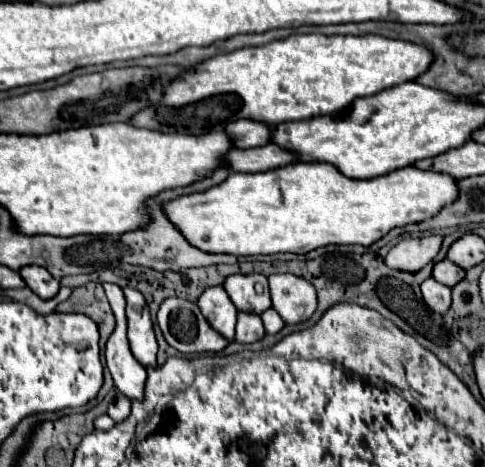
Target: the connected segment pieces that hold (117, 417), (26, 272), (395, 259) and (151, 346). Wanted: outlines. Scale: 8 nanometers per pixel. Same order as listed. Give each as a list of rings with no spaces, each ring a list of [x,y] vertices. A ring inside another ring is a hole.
[[[118,394],[116,400],[108,406],[108,416],[114,422],[122,422],[130,416],[130,398],[126,398],[124,394]]]
[[[26,266],[20,270],[20,276],[24,278],[26,286],[38,294],[40,298],[54,298],[58,294],[60,282],[50,276],[50,272],[42,270],[40,266]]]
[[[426,236],[426,238],[406,238],[398,242],[386,256],[386,264],[394,270],[418,272],[428,262],[434,260],[442,246],[442,236]]]
[[[124,288],[126,296],[126,316],[128,316],[128,340],[132,354],[144,366],[156,366],[158,342],[154,336],[154,326],[150,318],[150,310],[142,294],[134,288]]]

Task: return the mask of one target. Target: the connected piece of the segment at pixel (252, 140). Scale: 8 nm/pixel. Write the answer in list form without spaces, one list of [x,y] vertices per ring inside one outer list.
[[[236,120],[224,128],[236,148],[256,148],[270,142],[270,126],[254,120]]]

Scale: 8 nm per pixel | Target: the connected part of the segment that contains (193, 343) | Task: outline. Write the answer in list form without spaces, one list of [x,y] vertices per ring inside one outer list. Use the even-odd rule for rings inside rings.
[[[166,298],[160,304],[160,310],[158,310],[156,318],[158,318],[158,326],[160,326],[166,342],[172,348],[180,350],[182,354],[216,354],[230,344],[226,338],[222,338],[222,334],[218,334],[204,320],[196,302],[190,302],[190,300],[184,300],[184,298]]]

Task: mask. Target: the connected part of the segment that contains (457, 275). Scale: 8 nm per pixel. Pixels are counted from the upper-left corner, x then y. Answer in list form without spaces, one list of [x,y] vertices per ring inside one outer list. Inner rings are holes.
[[[446,258],[446,260],[442,260],[442,262],[438,262],[438,264],[434,266],[432,276],[434,276],[440,284],[446,284],[446,286],[452,288],[452,286],[456,286],[456,284],[466,276],[466,270]]]

